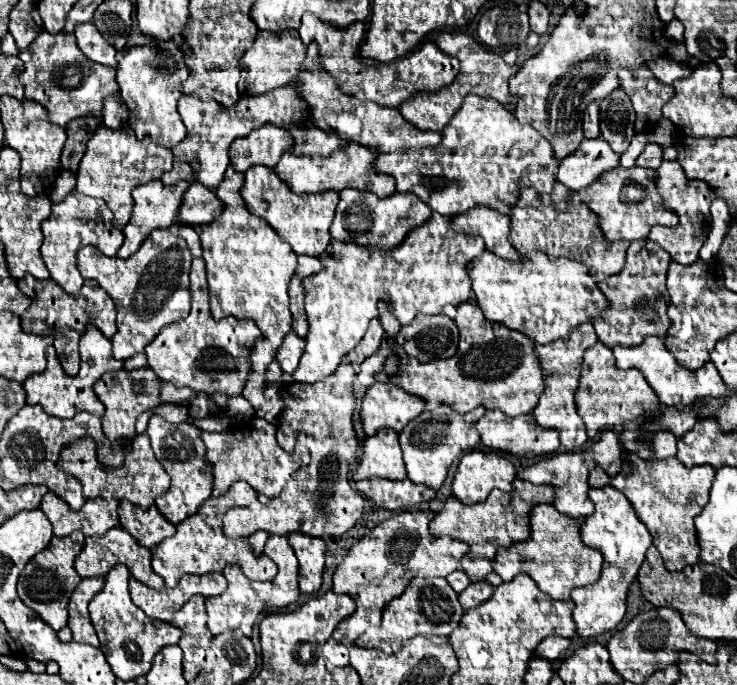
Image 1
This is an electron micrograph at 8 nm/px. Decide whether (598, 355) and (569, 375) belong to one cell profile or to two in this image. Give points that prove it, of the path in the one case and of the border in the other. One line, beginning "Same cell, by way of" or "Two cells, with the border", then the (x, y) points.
Two cells, with the border (590, 441), (587, 436), (585, 423), (582, 423), (582, 418), (577, 414), (574, 397), (580, 380), (581, 362), (583, 361), (584, 353), (598, 341)

